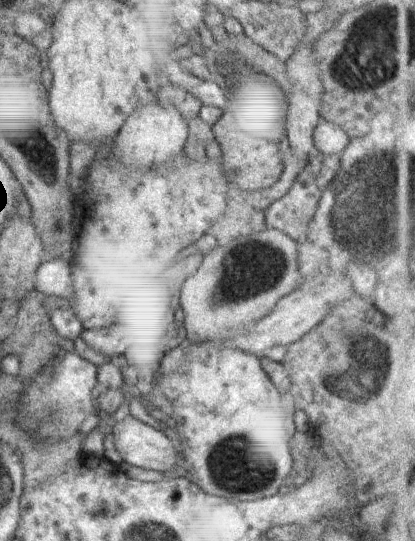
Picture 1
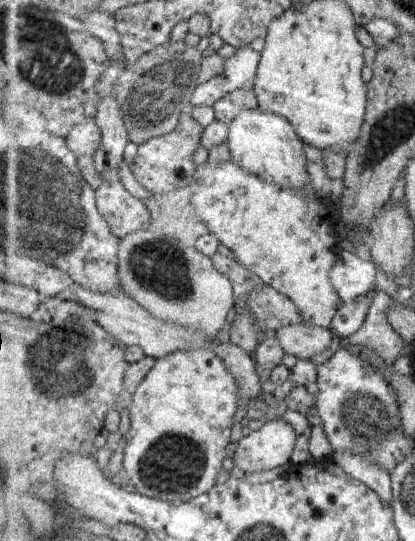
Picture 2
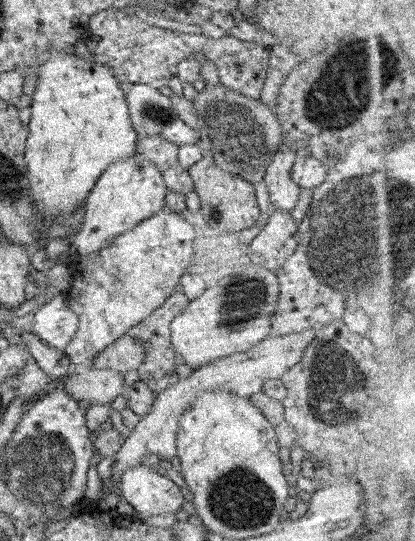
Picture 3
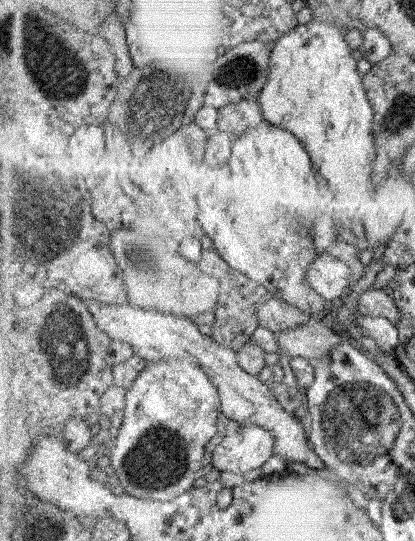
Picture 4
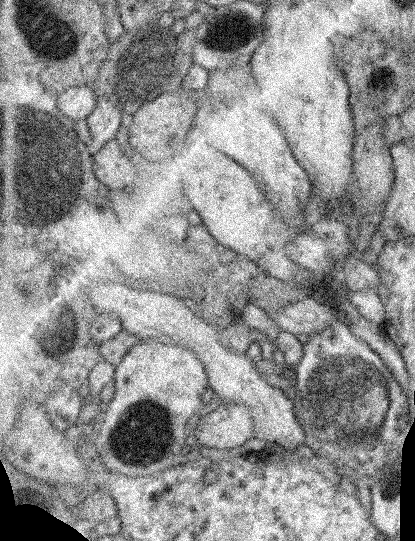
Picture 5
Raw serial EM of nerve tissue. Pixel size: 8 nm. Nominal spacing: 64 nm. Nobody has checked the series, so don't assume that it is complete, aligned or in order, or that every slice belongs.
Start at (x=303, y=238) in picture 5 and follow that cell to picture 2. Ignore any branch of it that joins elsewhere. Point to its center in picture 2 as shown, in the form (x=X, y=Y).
(x=352, y=278)

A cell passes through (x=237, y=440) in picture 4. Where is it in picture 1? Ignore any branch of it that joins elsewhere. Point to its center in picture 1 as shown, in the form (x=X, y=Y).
(x=139, y=445)

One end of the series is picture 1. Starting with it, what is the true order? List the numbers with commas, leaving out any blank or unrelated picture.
1, 2, 3, 4, 5

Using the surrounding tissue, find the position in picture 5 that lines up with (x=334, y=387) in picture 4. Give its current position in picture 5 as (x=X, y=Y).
(x=323, y=364)

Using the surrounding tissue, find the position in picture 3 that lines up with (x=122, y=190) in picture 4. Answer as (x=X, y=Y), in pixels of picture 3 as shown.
(x=266, y=229)

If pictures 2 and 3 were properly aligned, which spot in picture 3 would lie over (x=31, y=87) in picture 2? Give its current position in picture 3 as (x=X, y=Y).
(x=357, y=118)

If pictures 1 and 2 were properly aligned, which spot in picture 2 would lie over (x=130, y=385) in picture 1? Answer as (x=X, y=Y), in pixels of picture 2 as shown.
(x=284, y=385)

